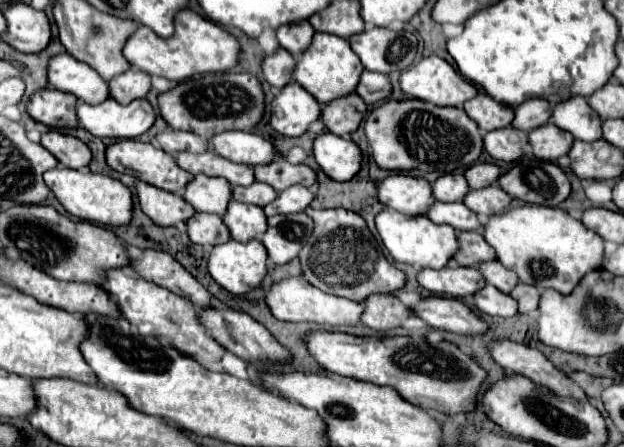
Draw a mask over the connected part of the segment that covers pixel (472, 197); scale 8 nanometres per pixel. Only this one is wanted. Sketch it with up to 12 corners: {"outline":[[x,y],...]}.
{"outline":[[498,185],[470,191],[462,201],[480,217],[502,213],[512,197]]}

